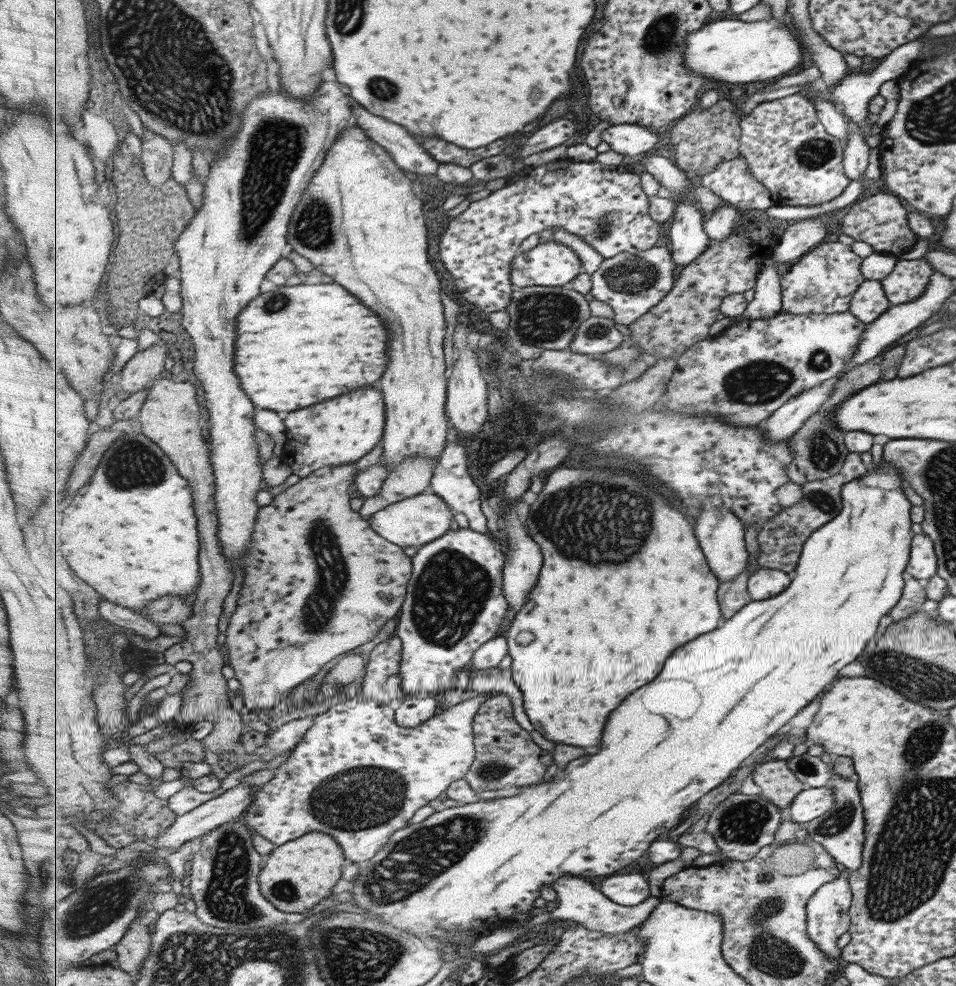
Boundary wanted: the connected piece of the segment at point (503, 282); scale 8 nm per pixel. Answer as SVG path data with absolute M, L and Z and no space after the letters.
M569 158L551 162L550 164L544 164L537 168L529 167L521 169L520 172L511 178L504 187L491 192L487 197L471 202L460 215L449 220L448 227L439 243L439 254L442 262L444 263L444 267L453 278L455 289L461 294L461 298L475 305L478 309L483 310L485 313L507 310L507 308L511 306L511 302L513 302L512 274L514 258L519 254L519 248L521 248L523 240L525 240L527 236L535 234L535 232L538 232L541 235L544 232L551 234L551 232L555 229L564 228L573 234L577 234L577 236L581 236L585 242L591 244L591 246L593 246L597 252L603 254L606 259L616 257L621 253L637 254L638 252L655 248L655 246L657 246L657 242L659 242L659 238L663 235L663 224L657 222L656 219L652 217L651 202L647 194L643 192L643 188L641 188L641 178L639 175L640 173L634 173L627 165L624 164L607 166L597 161L577 162Z

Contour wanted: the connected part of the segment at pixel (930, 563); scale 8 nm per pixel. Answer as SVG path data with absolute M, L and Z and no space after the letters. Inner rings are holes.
M912 533L909 558L905 565L905 576L925 582L936 574L936 556L930 538L923 533Z

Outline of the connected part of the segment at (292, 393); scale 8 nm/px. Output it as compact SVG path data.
M299 284L265 292L237 317L237 330L237 376L255 406L265 410L295 412L361 386L373 386L389 364L389 338L383 320L339 284Z

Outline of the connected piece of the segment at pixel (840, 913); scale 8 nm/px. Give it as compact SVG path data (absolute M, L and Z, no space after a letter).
M843 868L831 882L813 892L808 902L808 933L826 957L839 961L835 940L848 932L851 890L847 884L850 871Z

